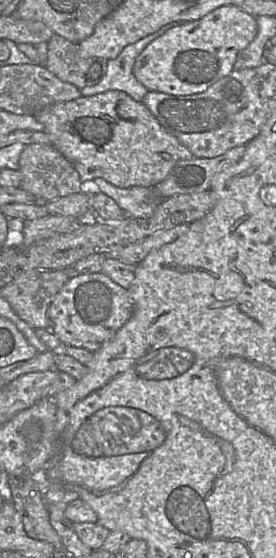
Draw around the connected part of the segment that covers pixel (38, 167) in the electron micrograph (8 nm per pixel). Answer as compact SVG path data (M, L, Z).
M51 144L25 145L19 158L18 171L21 173L20 188L34 195L39 202L47 203L81 191L88 192L74 165Z

